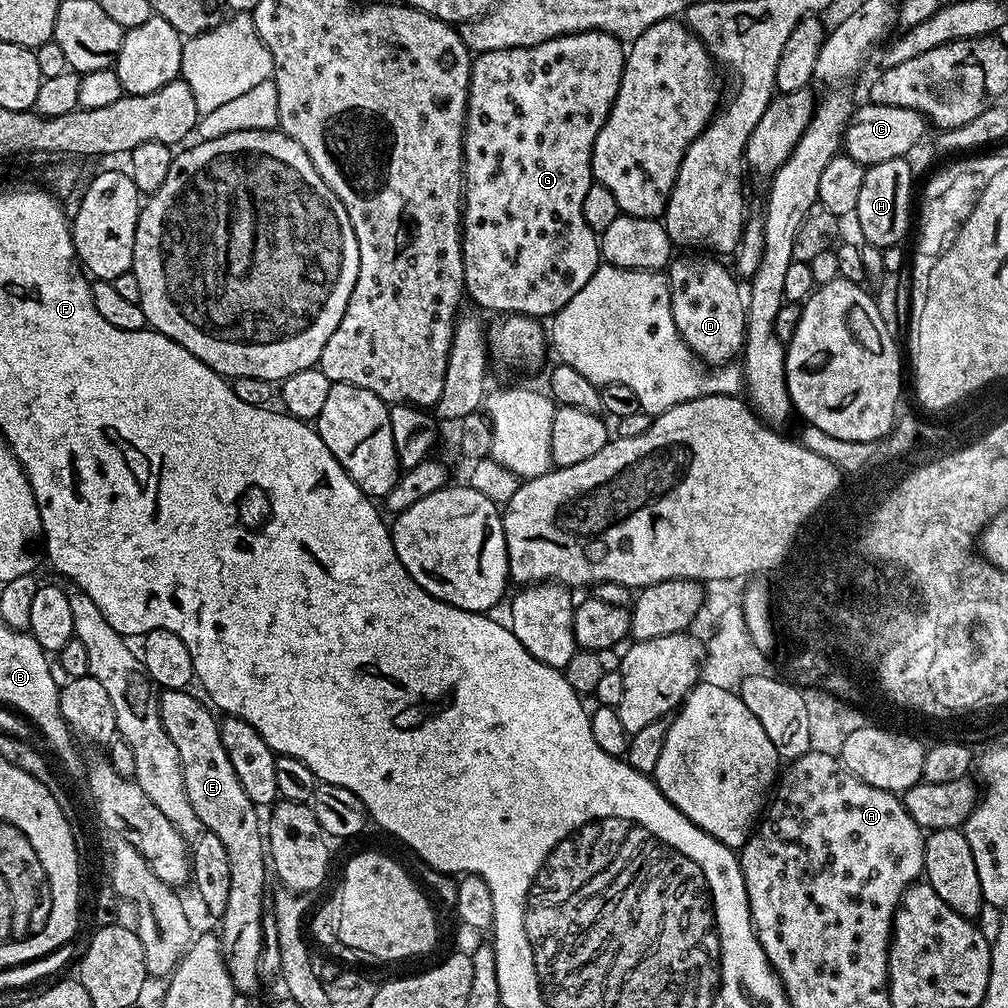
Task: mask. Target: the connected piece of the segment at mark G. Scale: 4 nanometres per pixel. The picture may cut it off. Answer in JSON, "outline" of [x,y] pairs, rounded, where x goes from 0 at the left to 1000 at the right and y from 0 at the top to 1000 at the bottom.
{"outline":[[[570,32],[564,36],[552,36],[525,48],[486,50],[469,59],[464,82],[464,110],[460,112],[460,192],[458,195],[458,229],[456,247],[460,249],[460,288],[476,306],[485,306],[495,312],[515,312],[533,315],[547,315],[585,280],[597,261],[593,231],[583,223],[577,212],[577,199],[587,184],[587,150],[593,129],[601,121],[615,88],[619,72],[621,48],[609,36],[600,32]]]}

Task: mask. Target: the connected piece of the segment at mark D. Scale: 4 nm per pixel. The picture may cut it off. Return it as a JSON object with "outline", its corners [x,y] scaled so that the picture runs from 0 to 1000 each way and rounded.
{"outline":[[[681,253],[685,254],[670,255],[661,268],[670,323],[691,356],[706,361],[704,363],[723,360],[731,354],[738,341],[741,307],[736,286],[734,290],[731,275],[708,258],[709,255]]]}

